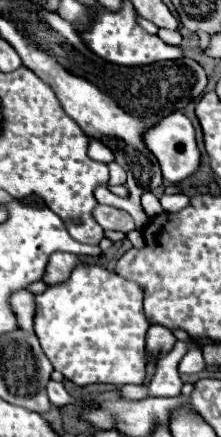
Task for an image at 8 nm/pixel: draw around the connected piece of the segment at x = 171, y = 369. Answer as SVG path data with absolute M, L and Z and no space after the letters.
M176 341L174 349L156 363L156 371L148 385L126 385L120 387L120 397L124 399L144 399L144 397L176 397L182 389L182 379L178 373L178 363L188 351L188 343Z

